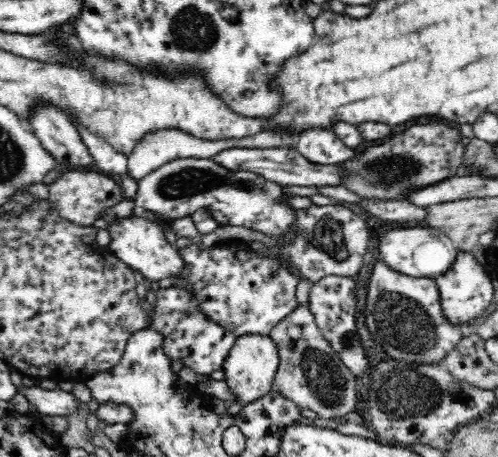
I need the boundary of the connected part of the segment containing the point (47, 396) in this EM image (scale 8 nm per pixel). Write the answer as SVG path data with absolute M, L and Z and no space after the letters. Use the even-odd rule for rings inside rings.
M25 385L17 388L16 393L23 394L30 406L38 412L50 416L68 416L78 410L77 398L71 393L69 387L62 386L59 389L49 390L36 385Z

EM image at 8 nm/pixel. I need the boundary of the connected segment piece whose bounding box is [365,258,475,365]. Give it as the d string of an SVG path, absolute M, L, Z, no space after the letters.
M379 258L374 265L367 292L368 302L365 316L368 329L373 334L377 344L384 347L386 353L396 361L403 361L404 364L441 365L445 356L452 352L466 336L470 336L475 322L450 323L450 319L444 315L444 309L440 305L440 297L440 291L435 279L406 276L404 273L388 268L388 265Z

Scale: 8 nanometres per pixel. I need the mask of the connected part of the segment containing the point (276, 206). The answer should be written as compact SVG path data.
M176 158L160 168L156 168L141 178L135 196L137 212L142 212L152 219L170 220L180 217L190 217L200 209L208 209L217 227L244 227L262 233L272 238L284 236L290 232L289 228L296 222L298 208L292 208L289 200L294 196L284 192L284 186L276 184L260 174L248 170L228 170L223 164L218 164L213 158Z

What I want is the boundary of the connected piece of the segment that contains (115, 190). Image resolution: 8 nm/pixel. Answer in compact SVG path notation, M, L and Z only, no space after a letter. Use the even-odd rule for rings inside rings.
M74 168L63 172L57 179L48 185L49 200L52 201L58 212L74 224L89 227L102 216L102 212L112 208L124 198L118 182L108 174L96 173L90 170Z

